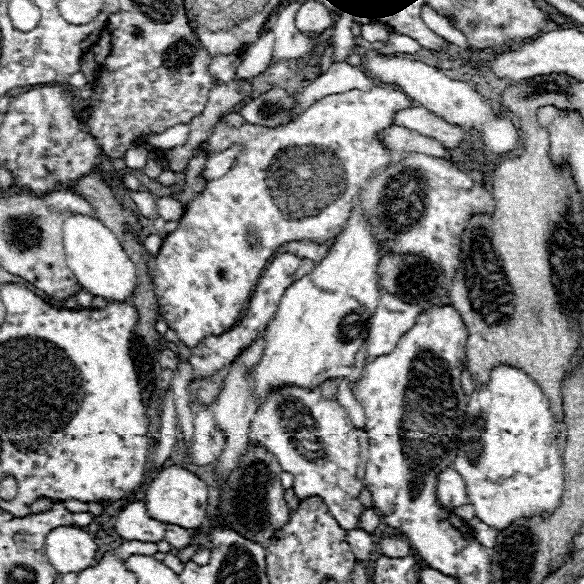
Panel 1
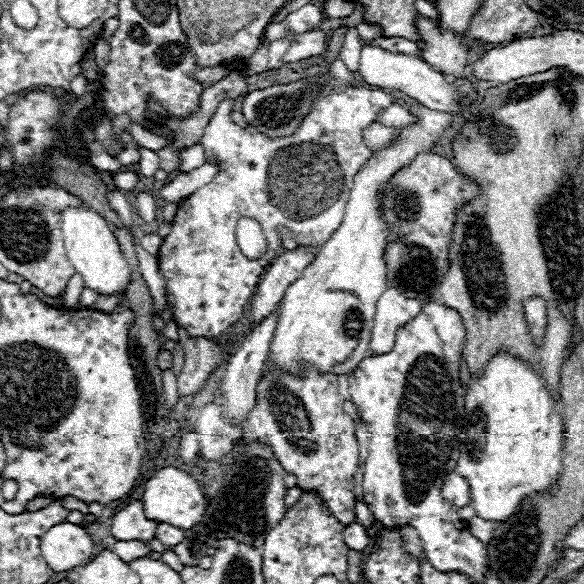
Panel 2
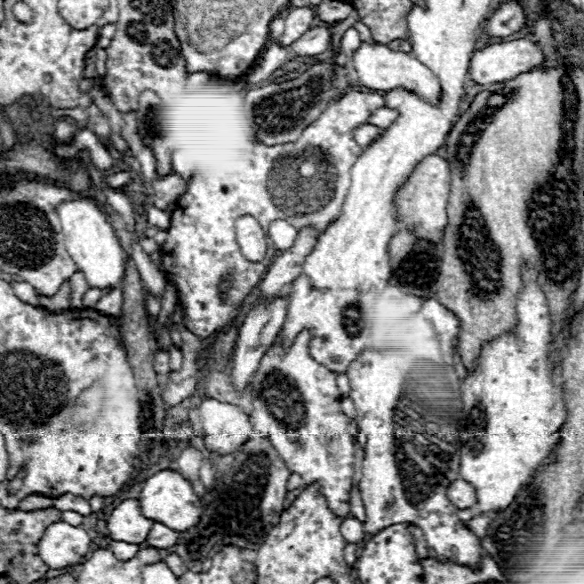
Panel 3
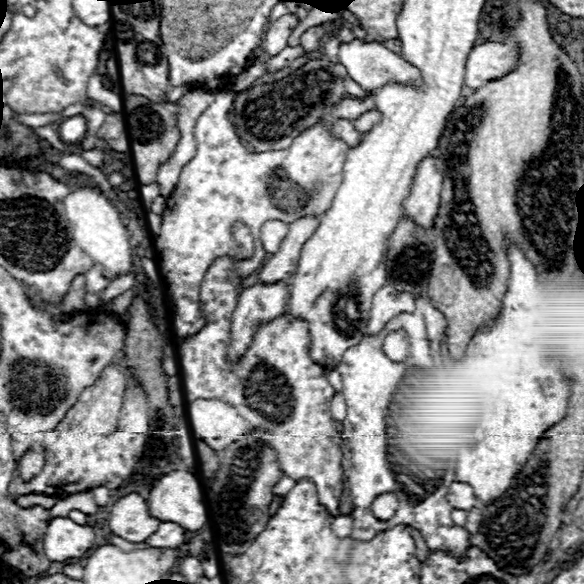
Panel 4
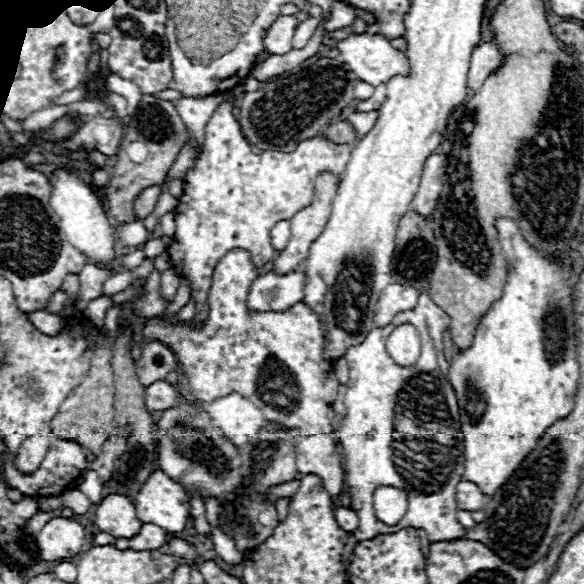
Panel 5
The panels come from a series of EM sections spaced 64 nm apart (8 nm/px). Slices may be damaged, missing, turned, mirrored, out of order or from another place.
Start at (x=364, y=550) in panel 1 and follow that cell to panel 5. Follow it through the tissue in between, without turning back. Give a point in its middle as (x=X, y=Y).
(x=347, y=520)

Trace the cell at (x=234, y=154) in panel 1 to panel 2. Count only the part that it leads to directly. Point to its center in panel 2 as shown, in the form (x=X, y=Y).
(x=179, y=187)

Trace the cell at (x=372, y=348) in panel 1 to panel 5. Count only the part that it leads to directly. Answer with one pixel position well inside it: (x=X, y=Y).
(x=396, y=298)

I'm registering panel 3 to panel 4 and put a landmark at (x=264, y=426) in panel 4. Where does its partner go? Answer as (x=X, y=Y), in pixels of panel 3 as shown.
(x=275, y=424)

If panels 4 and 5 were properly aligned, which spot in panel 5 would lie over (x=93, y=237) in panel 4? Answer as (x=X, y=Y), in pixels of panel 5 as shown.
(x=83, y=239)

